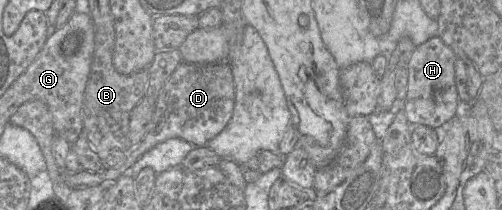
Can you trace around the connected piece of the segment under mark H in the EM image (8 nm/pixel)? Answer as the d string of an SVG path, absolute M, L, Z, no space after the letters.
M438 36L415 48L407 67L408 91L404 103L406 117L411 125L443 130L461 110L455 81L456 58L454 51Z

